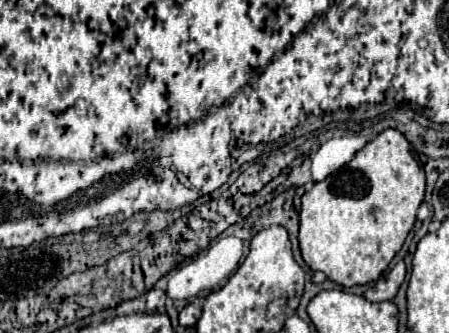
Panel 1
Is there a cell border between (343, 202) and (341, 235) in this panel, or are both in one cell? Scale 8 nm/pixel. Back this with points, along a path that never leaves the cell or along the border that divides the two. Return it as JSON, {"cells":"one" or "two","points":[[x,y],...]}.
{"cells":"one","points":[[342,235]]}

